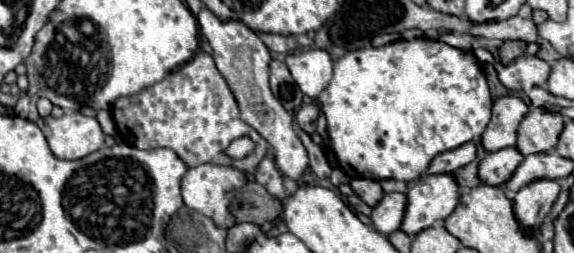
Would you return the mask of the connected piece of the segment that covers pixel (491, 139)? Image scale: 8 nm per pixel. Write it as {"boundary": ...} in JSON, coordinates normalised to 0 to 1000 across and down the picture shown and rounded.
{"boundary":[[[871,383],[861,399],[857,470],[840,526],[840,581],[857,605],[899,565],[899,518],[913,455],[920,447],[920,415],[902,383]]]}

